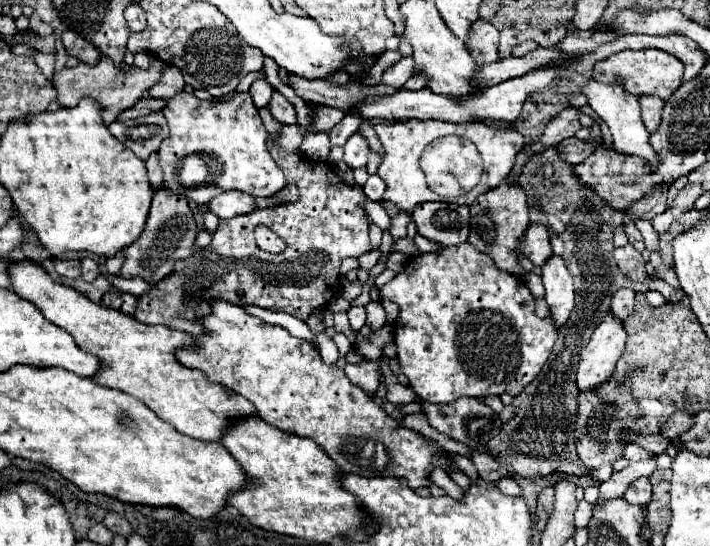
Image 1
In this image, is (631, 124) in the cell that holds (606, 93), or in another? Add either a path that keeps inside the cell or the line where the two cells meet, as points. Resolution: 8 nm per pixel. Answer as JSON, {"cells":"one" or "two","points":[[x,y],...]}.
{"cells":"one","points":[[624,106]]}

